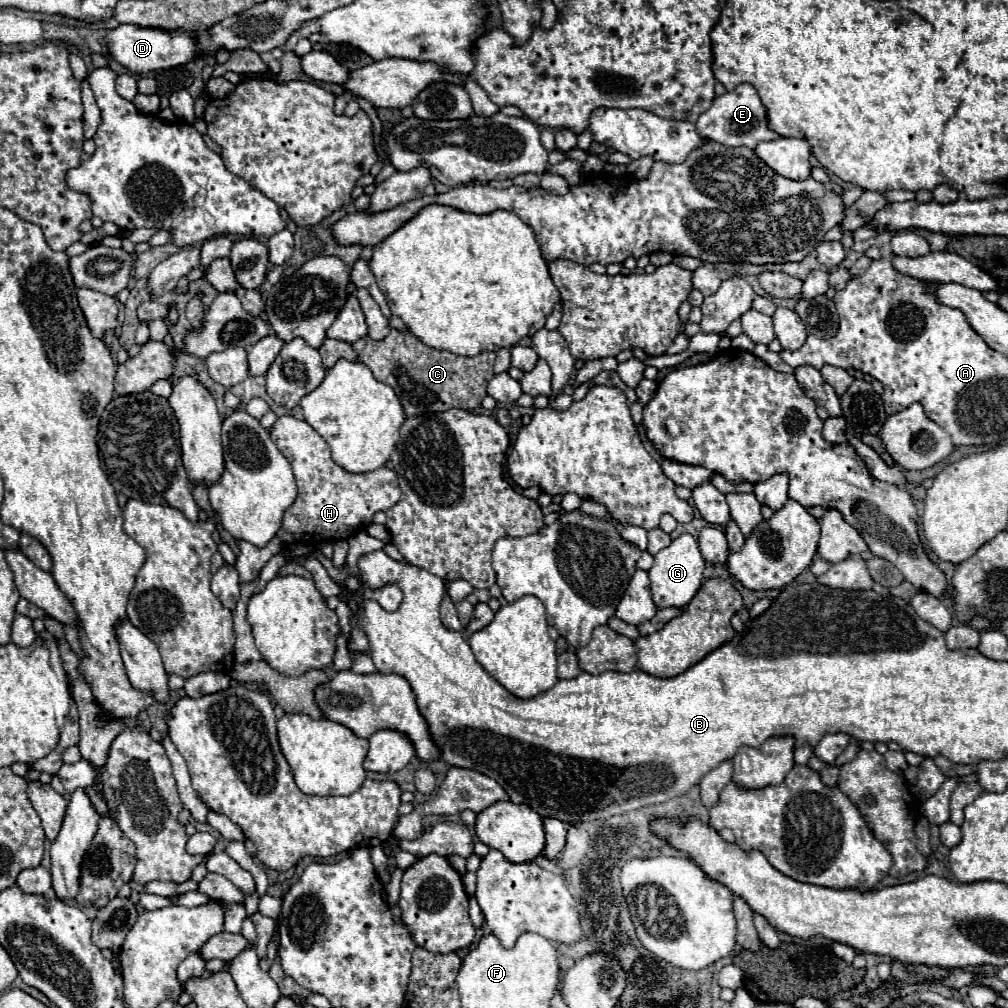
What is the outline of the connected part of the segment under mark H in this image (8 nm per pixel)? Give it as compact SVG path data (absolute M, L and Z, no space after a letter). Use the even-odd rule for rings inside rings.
M292 414L280 416L276 420L270 430L270 438L292 464L298 484L298 496L294 504L286 510L280 532L264 548L256 548L250 542L238 542L240 556L236 558L236 568L240 572L240 582L254 582L264 564L274 554L278 554L282 546L294 544L298 540L314 546L314 532L316 544L346 540L356 532L368 528L372 524L372 516L378 510L388 510L400 500L398 478L392 468L382 466L364 474L346 472L332 460L330 446L324 442L324 438L310 424L306 424L304 420L296 420Z

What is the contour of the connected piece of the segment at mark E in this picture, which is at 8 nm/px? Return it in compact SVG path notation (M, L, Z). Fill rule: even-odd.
M740 84L734 90L716 96L714 104L710 110L706 110L698 122L696 122L698 132L714 142L720 142L724 146L746 146L750 150L756 150L756 146L764 140L776 140L778 134L774 130L768 128L768 116L766 116L766 108L760 102L760 96L756 92L754 86L750 84Z

